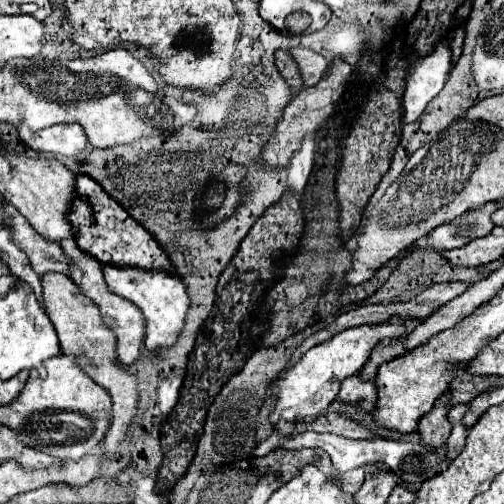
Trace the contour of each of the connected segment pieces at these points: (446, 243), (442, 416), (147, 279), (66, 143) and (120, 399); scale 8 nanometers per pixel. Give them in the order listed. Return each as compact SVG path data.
M493 201L485 203L483 207L471 209L463 213L461 217L457 217L455 221L433 229L427 237L427 243L435 249L457 249L457 247L467 245L473 239L485 237L493 229L491 215L495 209L497 209L497 203Z
M445 393L445 401L441 401L441 405L439 403L435 403L435 407L429 411L429 413L425 413L421 419L419 419L419 427L417 427L417 433L421 435L421 439L427 443L427 445L431 445L431 447L443 447L445 445L445 441L447 441L447 437L449 437L449 433L451 433L451 425L449 425L449 421L447 421L447 403L449 403L449 393Z
M103 265L103 277L105 277L107 287L115 295L129 299L145 315L145 323L147 323L145 347L149 351L175 345L175 339L183 327L183 319L185 319L187 307L189 307L189 297L185 293L185 285L179 277L175 277L167 271L143 271L139 267L115 267L115 265Z
M19 123L19 137L35 151L59 153L73 157L87 147L87 135L79 123L59 123L39 131L31 131L25 123Z
M45 273L41 277L43 285L43 303L45 311L55 325L55 331L61 341L61 353L75 357L75 363L101 387L105 387L113 399L113 423L109 429L109 439L105 439L103 447L111 453L117 451L119 443L123 441L129 423L133 421L137 413L137 381L135 375L127 373L117 361L115 361L115 337L111 335L111 329L105 327L99 309L91 299L81 295L81 291L75 287L75 283L63 275L63 273Z

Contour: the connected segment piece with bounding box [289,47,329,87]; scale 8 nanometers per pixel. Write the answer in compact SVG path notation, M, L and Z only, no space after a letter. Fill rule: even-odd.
M295 47L295 49L289 49L289 53L293 55L293 59L299 65L305 87L319 83L319 79L323 77L323 71L327 71L327 67L329 67L329 61L323 55L315 53L307 47Z

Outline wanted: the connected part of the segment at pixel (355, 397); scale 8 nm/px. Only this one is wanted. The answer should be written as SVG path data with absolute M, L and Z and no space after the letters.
M353 375L343 381L337 401L357 405L361 413L369 413L375 407L375 385L373 381L363 381L359 375Z

